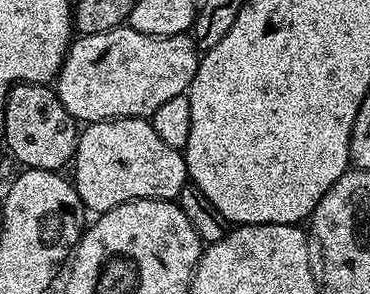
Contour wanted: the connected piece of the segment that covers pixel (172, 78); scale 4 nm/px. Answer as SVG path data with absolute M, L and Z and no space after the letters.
M127 27L85 33L77 36L68 46L68 53L56 75L54 88L62 107L70 111L77 123L106 121L114 117L143 117L151 119L158 107L169 102L174 96L187 94L194 75L200 66L202 53L188 33L155 37L142 35Z

